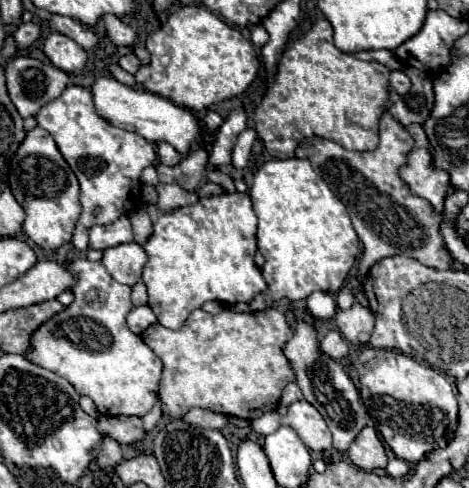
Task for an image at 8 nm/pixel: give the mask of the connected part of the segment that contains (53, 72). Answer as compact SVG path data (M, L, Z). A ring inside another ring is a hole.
M15 56L15 58L11 58L7 62L7 66L5 66L5 78L7 78L9 98L15 104L21 118L35 116L47 102L55 100L65 90L65 86L69 84L69 76L63 70L55 68L49 62L35 60L31 56Z

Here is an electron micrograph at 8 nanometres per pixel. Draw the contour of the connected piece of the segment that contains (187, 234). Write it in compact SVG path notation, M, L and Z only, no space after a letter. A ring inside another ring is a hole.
M247 192L201 198L193 206L161 212L155 222L153 236L143 246L147 252L147 264L143 266L141 274L141 280L147 286L149 306L157 316L157 322L163 324L165 328L177 330L185 324L187 316L195 308L201 308L209 300L233 306L237 302L249 302L255 294L263 292L267 284L261 276L261 270L253 262L253 256L257 252L255 230L257 230L257 216L251 208L251 198Z

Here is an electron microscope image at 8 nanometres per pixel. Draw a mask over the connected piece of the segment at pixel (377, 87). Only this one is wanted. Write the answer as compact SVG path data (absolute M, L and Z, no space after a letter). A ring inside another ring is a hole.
M325 18L313 22L313 28L295 40L293 46L285 48L281 54L277 74L273 78L271 88L267 88L263 102L255 108L253 128L263 142L265 150L279 160L287 160L293 156L297 144L303 138L319 136L337 142L347 150L375 150L379 142L379 118L385 110L385 102L389 100L389 70L379 62L363 62L351 54L343 54L333 44L333 28Z

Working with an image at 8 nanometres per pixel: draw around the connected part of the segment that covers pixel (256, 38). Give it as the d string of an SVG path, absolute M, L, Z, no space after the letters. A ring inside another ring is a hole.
M261 24L253 26L253 30L251 30L251 42L255 46L265 46L269 42L269 34L267 34L267 30Z

